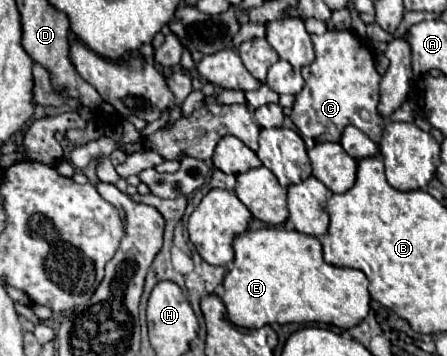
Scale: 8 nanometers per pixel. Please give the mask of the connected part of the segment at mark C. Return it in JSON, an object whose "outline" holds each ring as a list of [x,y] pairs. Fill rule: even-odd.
{"outline":[[[349,29],[327,31],[325,35],[311,35],[315,47],[315,61],[303,67],[305,87],[295,95],[291,121],[303,137],[315,141],[339,141],[347,125],[361,129],[375,143],[381,141],[383,119],[377,113],[379,81],[373,51]]]}

